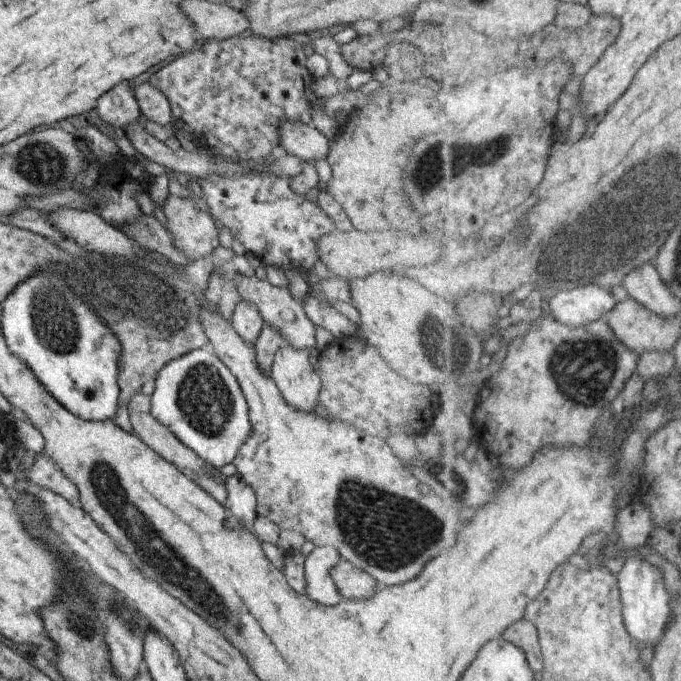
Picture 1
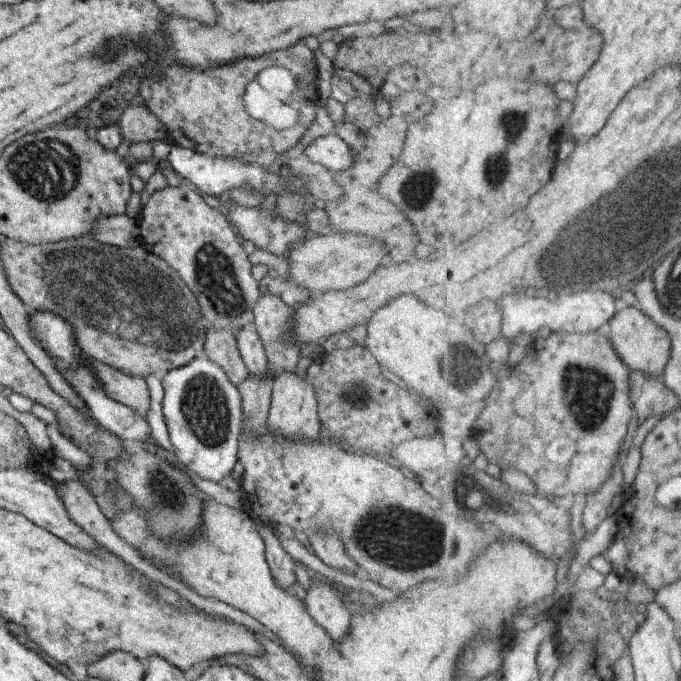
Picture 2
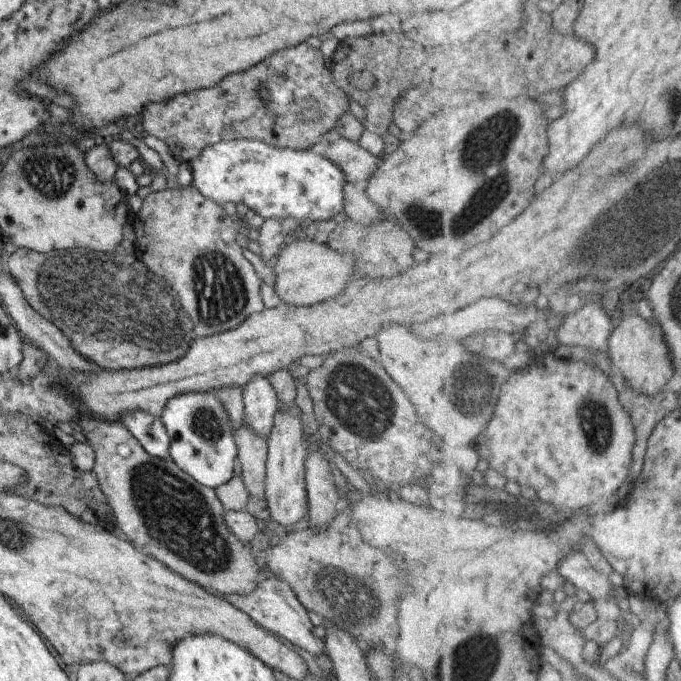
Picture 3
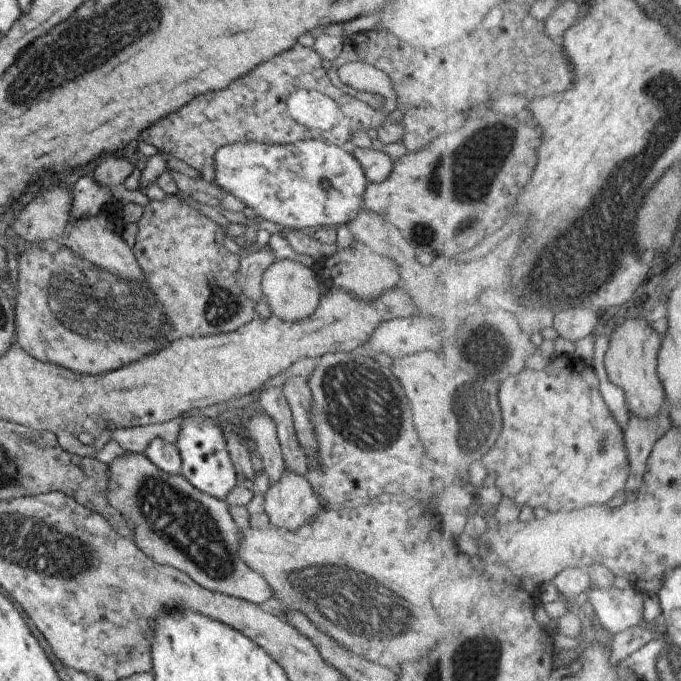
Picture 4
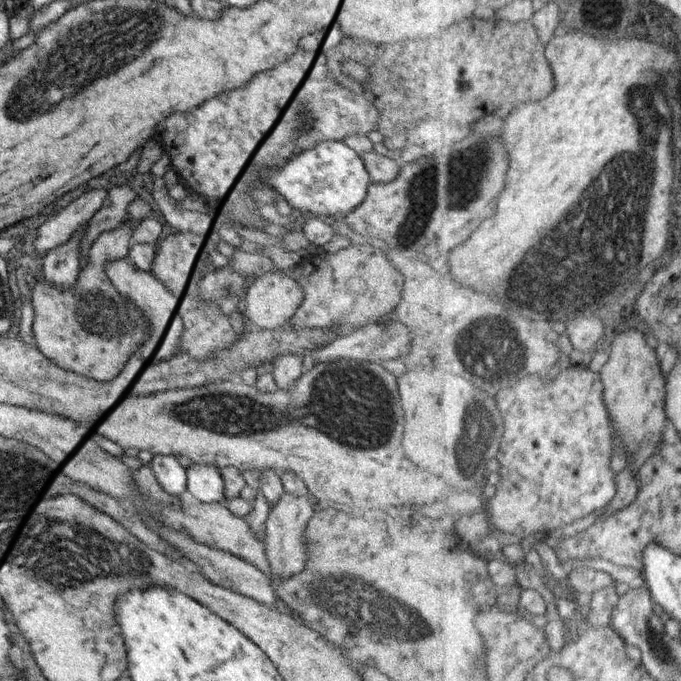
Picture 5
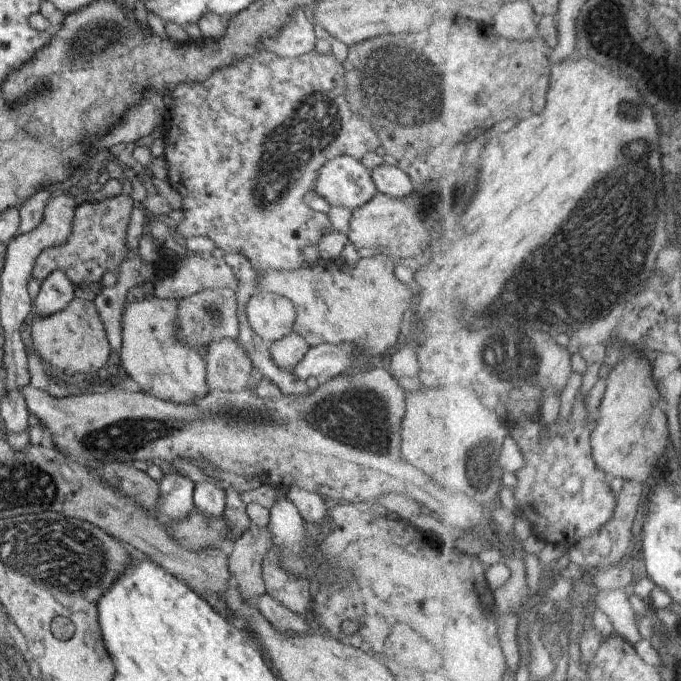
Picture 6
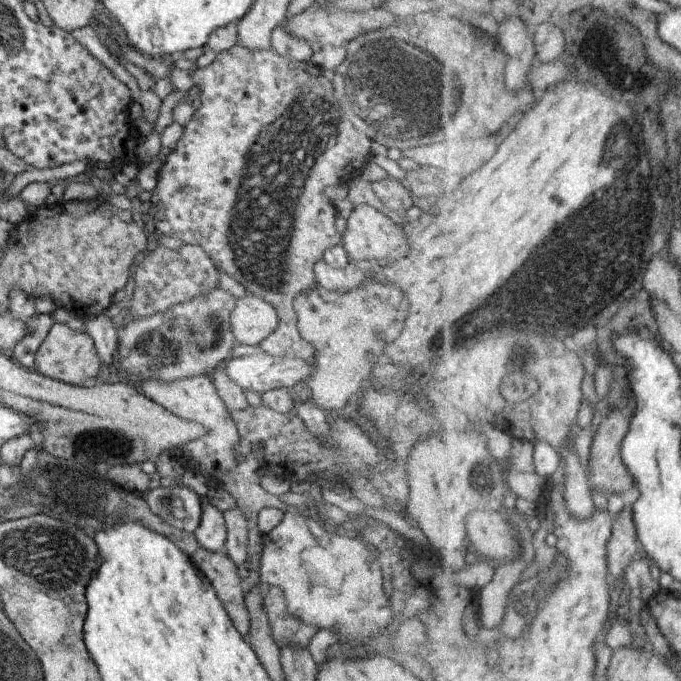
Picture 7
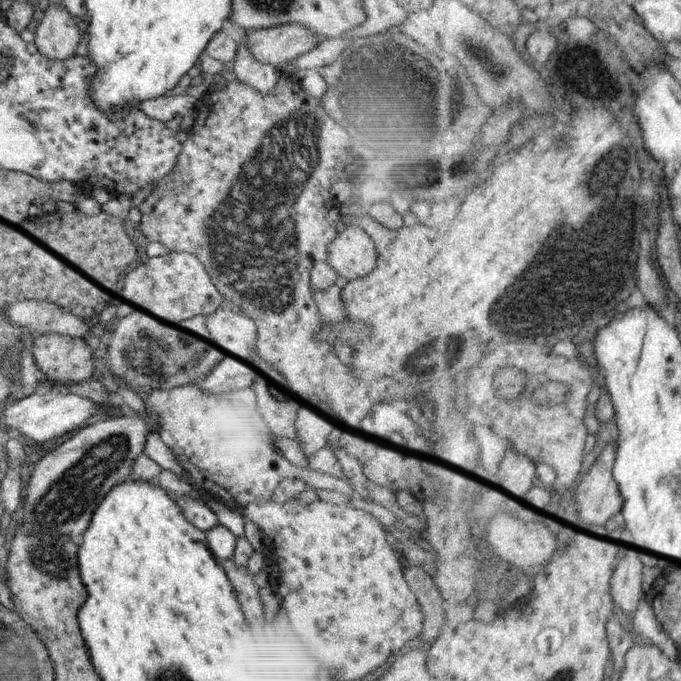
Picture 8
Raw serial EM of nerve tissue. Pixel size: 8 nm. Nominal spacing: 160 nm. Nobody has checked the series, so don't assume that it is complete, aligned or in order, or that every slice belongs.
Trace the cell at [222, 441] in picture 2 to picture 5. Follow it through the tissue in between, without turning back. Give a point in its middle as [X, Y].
[203, 482]

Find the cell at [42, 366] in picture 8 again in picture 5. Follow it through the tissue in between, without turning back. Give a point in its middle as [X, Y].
[90, 330]

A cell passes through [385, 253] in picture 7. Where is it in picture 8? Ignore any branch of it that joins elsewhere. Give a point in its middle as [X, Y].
[351, 254]

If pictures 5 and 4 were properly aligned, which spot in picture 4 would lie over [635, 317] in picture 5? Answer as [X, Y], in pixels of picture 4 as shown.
[637, 319]

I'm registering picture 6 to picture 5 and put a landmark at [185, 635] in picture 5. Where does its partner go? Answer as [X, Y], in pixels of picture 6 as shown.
[191, 638]

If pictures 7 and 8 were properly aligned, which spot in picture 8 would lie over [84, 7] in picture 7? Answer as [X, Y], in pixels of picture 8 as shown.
[81, 14]

